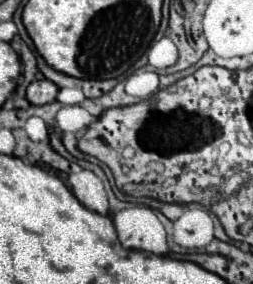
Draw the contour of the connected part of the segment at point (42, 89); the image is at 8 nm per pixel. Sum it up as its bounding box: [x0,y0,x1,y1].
[27,79,57,105]

